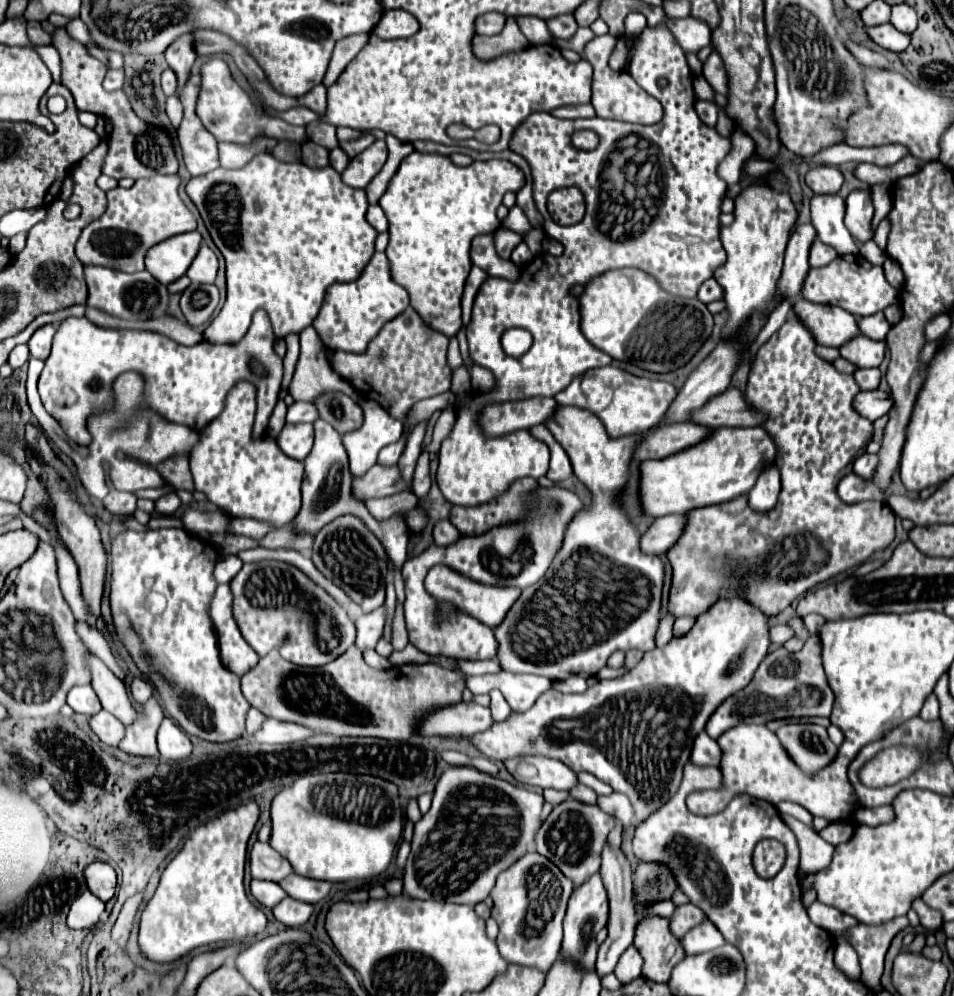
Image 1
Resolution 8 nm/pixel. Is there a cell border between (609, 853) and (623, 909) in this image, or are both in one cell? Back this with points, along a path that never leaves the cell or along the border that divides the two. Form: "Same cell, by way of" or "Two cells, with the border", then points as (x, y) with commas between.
Same cell, by way of (619, 889)

